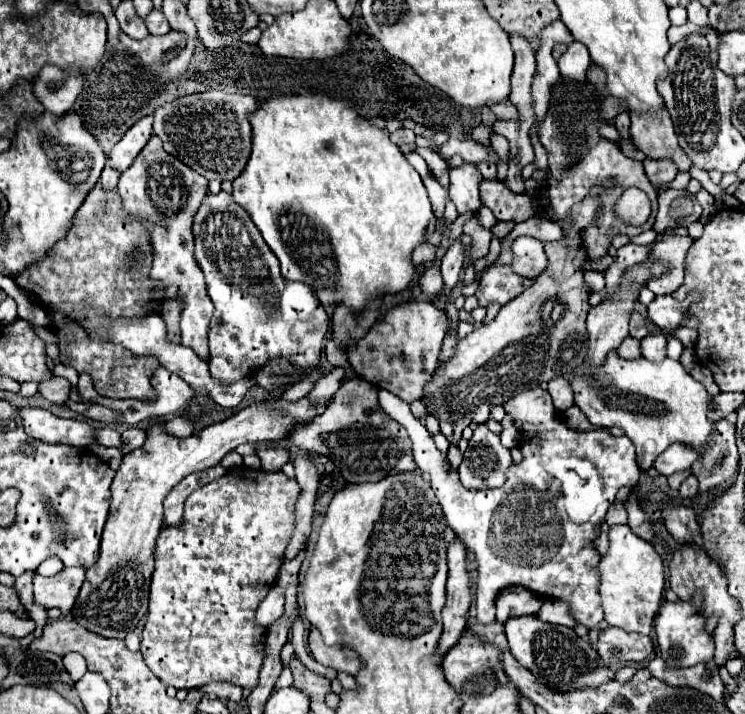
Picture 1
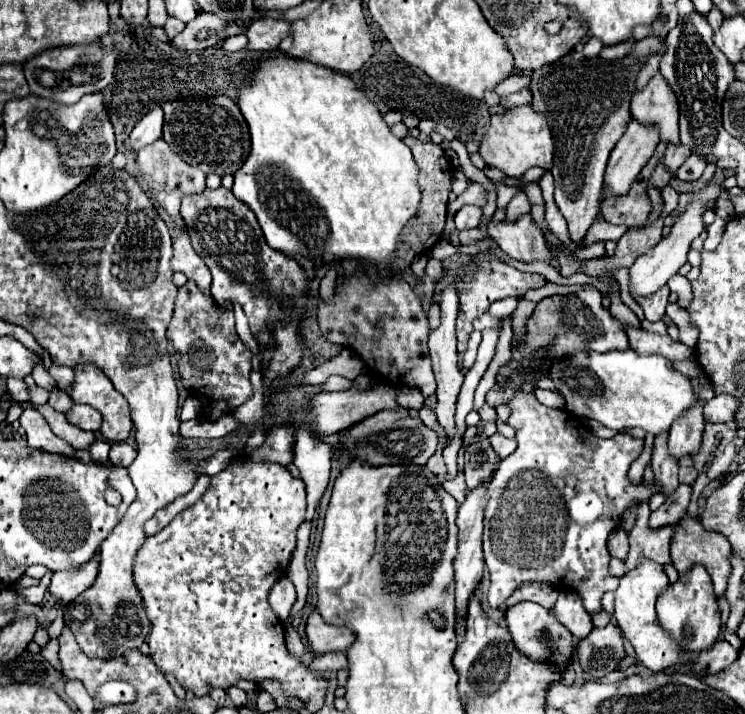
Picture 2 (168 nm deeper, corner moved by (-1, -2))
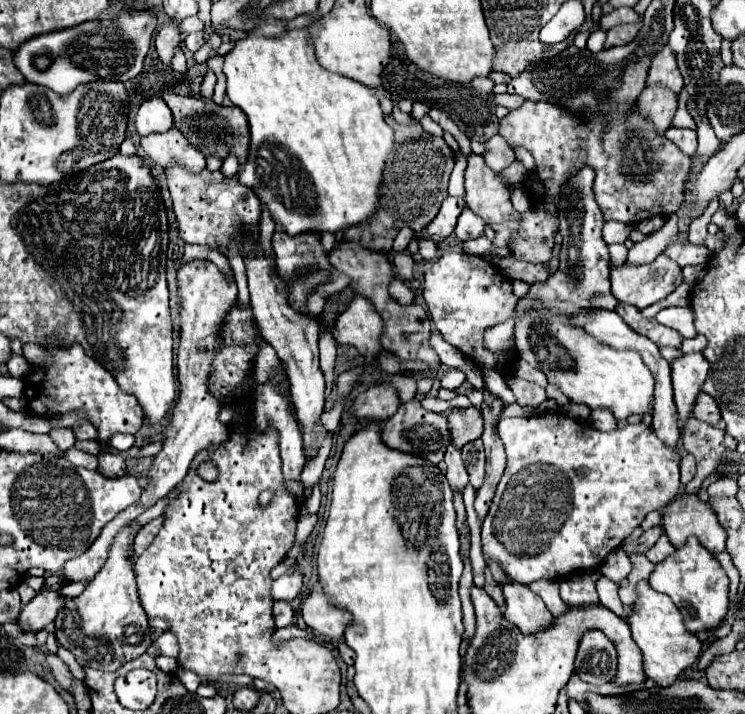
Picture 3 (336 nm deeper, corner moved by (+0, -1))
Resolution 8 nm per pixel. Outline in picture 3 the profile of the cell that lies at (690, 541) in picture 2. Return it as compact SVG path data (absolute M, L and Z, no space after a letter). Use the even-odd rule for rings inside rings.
M681 494L673 498L663 510L663 528L675 548L681 548L689 536L697 536L699 542L711 552L725 550L725 530L717 520L711 506L699 500L697 494Z

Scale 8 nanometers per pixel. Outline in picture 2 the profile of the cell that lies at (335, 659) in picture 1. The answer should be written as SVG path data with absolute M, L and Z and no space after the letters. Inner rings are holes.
M314 611L308 617L306 623L306 637L310 643L312 653L316 655L324 655L324 653L346 653L348 647L354 643L354 635L352 631L346 631L346 627L334 627L334 625L326 625L318 611Z

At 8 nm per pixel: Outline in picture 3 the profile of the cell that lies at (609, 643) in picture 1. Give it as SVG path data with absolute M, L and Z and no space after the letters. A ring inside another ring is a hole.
M589 630L583 634L579 644L579 654L575 658L575 674L583 682L601 686L615 678L617 672L617 652L613 642L599 630Z

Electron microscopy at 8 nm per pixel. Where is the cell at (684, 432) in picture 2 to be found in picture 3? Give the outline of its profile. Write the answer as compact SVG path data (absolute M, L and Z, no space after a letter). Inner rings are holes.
M681 354L671 362L673 392L681 424L685 422L685 418L691 416L695 398L699 396L701 384L707 378L707 370L709 362L703 354Z

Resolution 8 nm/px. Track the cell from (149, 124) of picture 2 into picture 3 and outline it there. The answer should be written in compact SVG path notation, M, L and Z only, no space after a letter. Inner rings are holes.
M155 96L141 104L135 118L135 126L141 136L147 136L151 132L163 132L173 126L173 114L169 106L163 102L163 98Z

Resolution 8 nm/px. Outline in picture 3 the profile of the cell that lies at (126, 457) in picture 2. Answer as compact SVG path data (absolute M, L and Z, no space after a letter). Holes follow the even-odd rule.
M103 450L99 454L99 474L103 474L105 478L121 478L127 474L127 468L125 468L125 460L121 454L117 452L109 452L109 450Z

